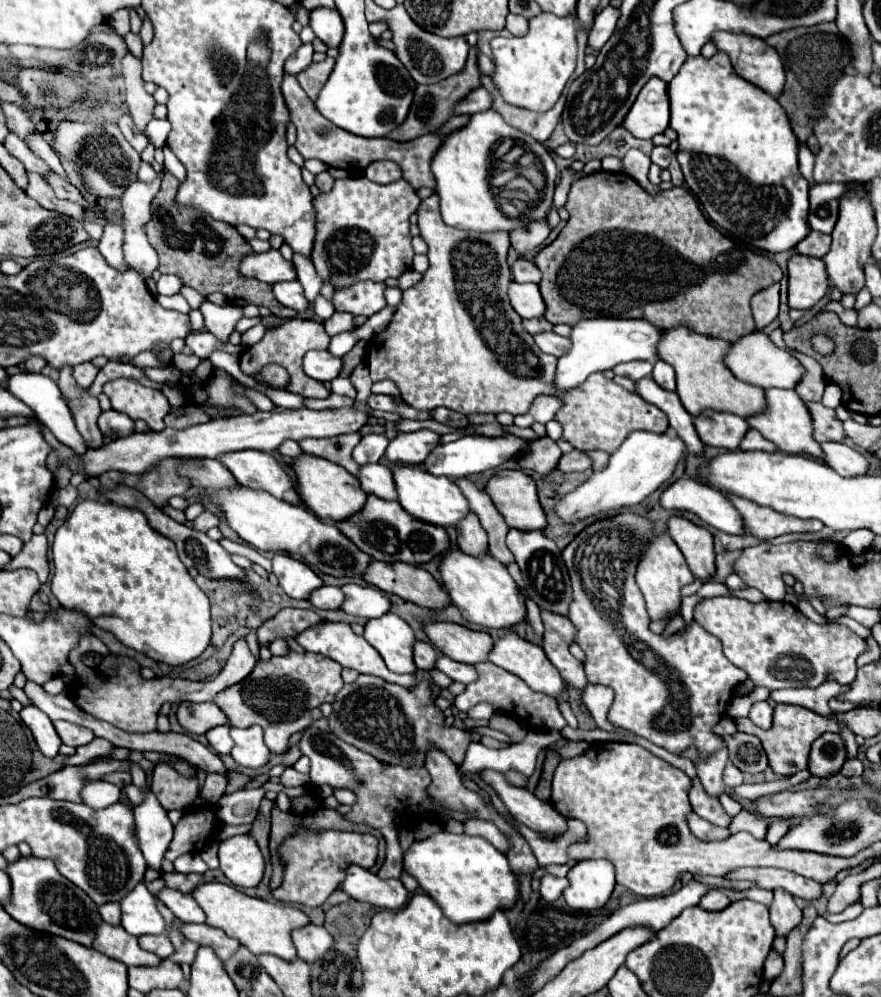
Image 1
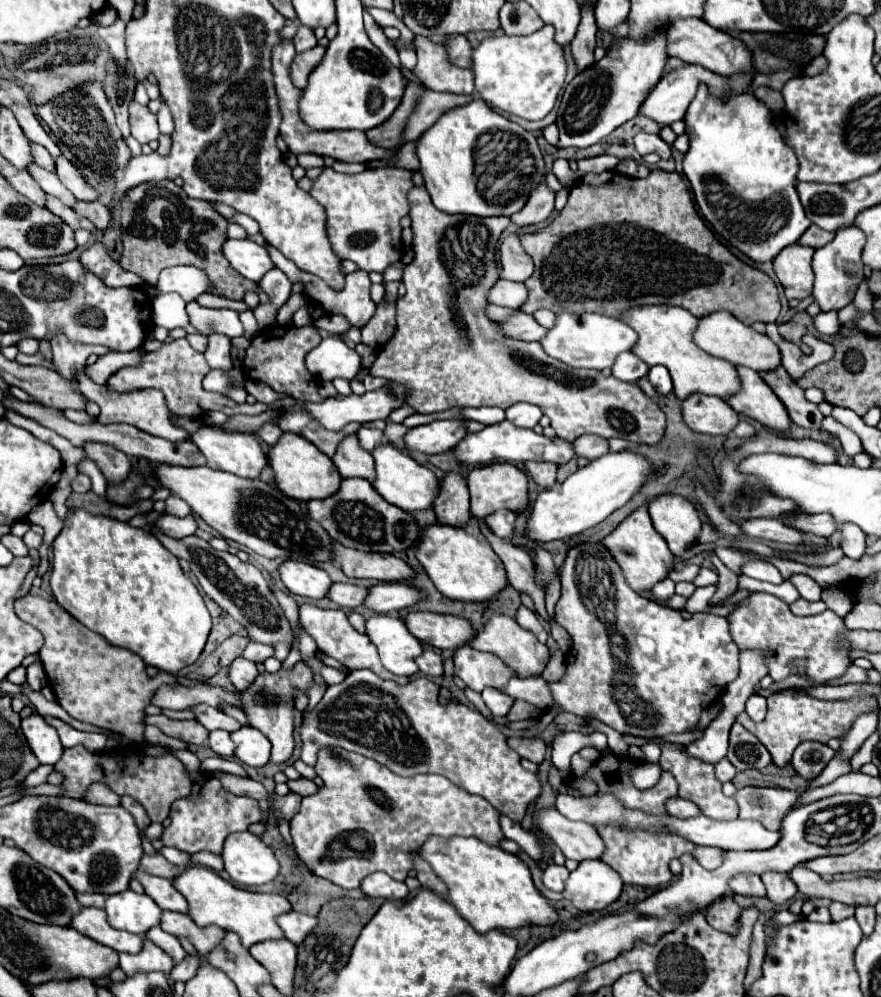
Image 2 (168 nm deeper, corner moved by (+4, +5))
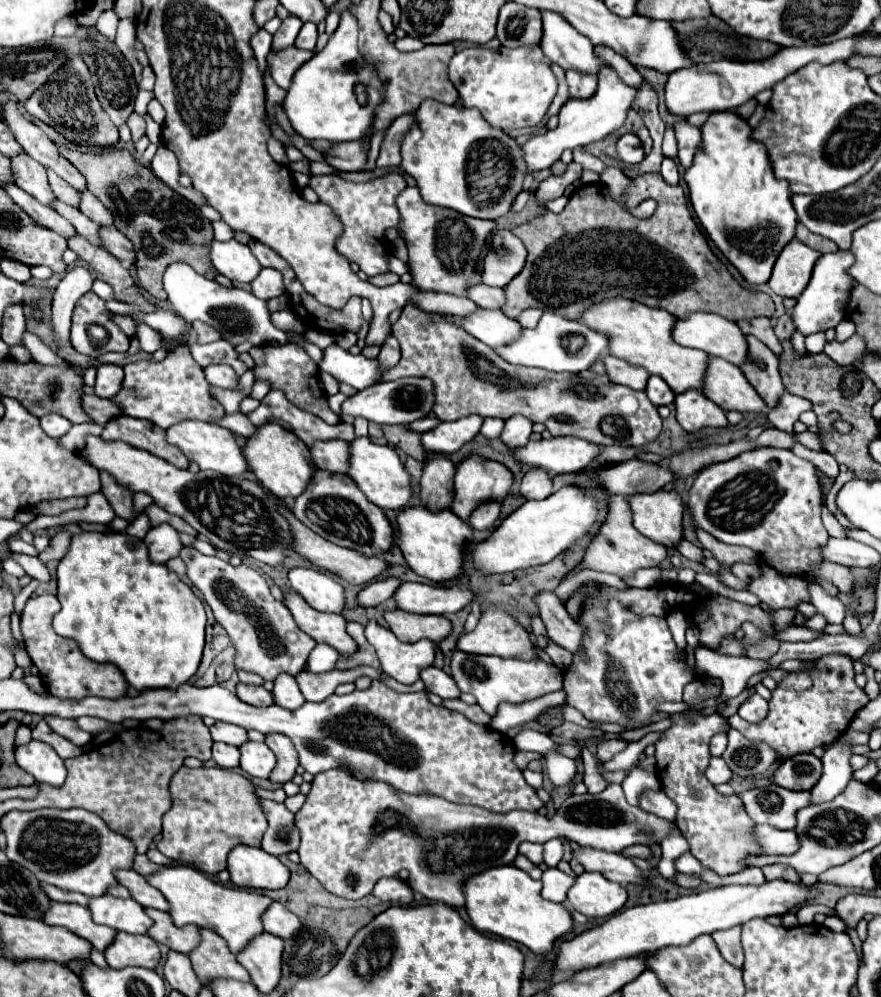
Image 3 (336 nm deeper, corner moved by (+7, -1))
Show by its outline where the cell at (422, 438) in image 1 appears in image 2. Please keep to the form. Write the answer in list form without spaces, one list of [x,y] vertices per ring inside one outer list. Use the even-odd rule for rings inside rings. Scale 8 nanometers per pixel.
[[[438,420],[426,426],[410,428],[404,436],[408,450],[418,450],[424,454],[442,454],[458,446],[458,442],[468,434],[464,420]]]

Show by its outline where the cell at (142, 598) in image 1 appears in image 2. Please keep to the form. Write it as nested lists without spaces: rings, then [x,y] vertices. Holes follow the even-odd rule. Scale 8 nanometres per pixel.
[[[76,510],[64,522],[62,532],[52,544],[54,564],[50,586],[56,602],[88,630],[100,634],[108,644],[126,648],[140,658],[146,666],[154,666],[178,678],[184,666],[198,660],[210,634],[210,614],[202,600],[202,594],[192,580],[182,572],[178,558],[172,556],[160,540],[142,530],[132,528],[126,522],[106,516],[92,516],[86,510]]]

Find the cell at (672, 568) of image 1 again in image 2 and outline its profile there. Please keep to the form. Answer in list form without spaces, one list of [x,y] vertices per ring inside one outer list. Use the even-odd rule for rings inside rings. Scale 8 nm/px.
[[[644,506],[636,508],[628,518],[624,518],[604,540],[602,546],[606,546],[606,550],[610,550],[610,554],[614,556],[614,560],[618,562],[618,566],[622,568],[622,574],[626,578],[626,582],[638,592],[638,590],[650,590],[656,582],[660,582],[662,578],[668,576],[668,572],[674,568],[672,562],[672,554],[664,542],[664,538],[654,530],[648,510]]]

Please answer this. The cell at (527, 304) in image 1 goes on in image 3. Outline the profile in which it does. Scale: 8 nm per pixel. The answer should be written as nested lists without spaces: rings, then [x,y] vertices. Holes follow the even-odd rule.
[[[487,284],[471,286],[467,296],[481,308],[501,310],[503,304],[505,304],[505,290],[503,288],[493,288],[493,286],[487,286]]]

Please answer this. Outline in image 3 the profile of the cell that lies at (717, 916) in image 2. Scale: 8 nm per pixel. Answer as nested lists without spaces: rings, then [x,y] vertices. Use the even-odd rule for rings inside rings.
[[[741,926],[731,930],[719,930],[713,934],[713,940],[723,954],[723,958],[733,966],[743,966],[743,946],[741,946]]]

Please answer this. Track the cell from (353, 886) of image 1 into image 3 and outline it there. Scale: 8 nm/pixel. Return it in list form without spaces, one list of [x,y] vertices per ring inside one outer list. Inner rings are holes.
[[[381,878],[373,892],[381,902],[393,902],[393,904],[403,904],[407,906],[413,900],[413,892],[409,886],[405,886],[399,878]]]

